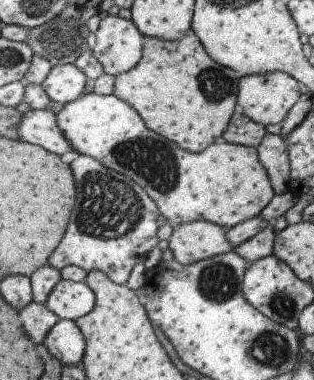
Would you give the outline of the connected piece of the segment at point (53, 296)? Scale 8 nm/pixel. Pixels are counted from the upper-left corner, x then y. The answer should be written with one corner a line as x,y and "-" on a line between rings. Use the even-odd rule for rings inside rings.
61,280
47,298
45,305
59,319
75,321
93,310
95,294
86,282

